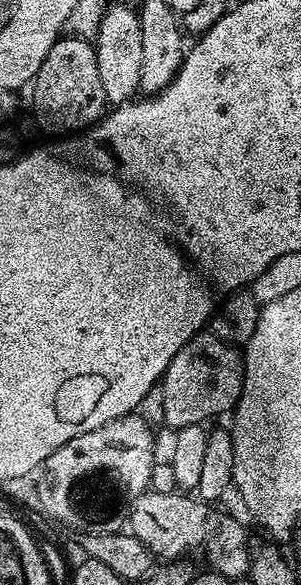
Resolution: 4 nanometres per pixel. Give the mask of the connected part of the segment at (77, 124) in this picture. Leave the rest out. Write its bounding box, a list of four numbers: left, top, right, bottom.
[30,34,110,134]

